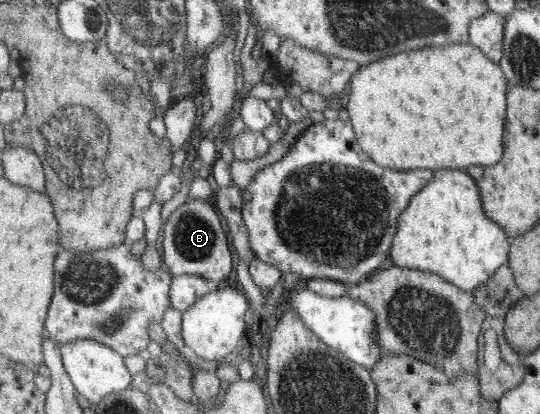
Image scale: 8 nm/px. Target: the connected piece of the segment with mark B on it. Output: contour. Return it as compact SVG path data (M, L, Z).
M187 199L171 213L163 228L162 264L169 268L171 275L198 275L219 282L234 268L234 257L230 250L224 222L220 212L210 201Z

